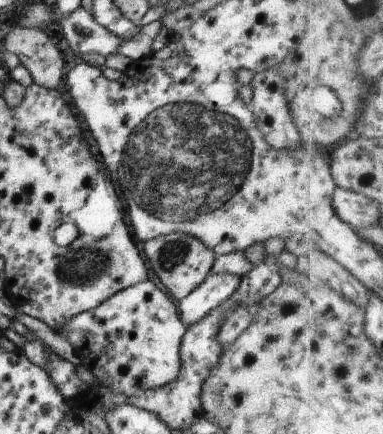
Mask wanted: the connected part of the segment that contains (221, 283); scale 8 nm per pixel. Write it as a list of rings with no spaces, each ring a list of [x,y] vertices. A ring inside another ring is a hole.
[[[220,273],[209,275],[192,293],[178,301],[178,311],[183,324],[189,328],[196,325],[210,311],[226,301],[240,285],[241,277]]]

